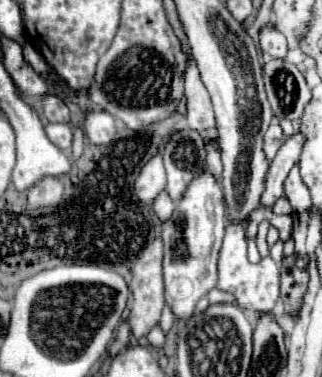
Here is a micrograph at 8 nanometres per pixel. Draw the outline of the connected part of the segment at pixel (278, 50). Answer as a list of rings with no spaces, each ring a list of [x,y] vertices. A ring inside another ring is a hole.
[[[263,26],[261,32],[259,32],[259,46],[263,52],[271,54],[273,58],[283,58],[285,52],[287,52],[287,40],[285,36],[271,28],[271,26]]]

